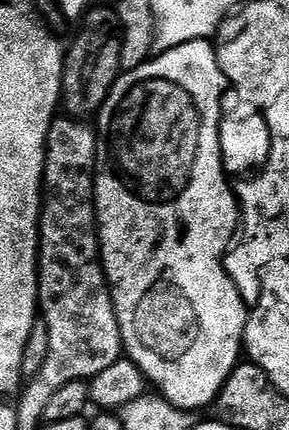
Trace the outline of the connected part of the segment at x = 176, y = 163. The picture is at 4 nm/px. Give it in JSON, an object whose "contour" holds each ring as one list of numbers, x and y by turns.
{"contour":[[200,38,179,48,150,57,134,70,127,70,111,88,107,100,101,105,100,114,95,118,97,131,97,169,95,189,97,192,97,232,101,239,101,263,105,266,105,279,109,281,109,291,113,293,115,312,121,329,121,344,127,358,136,364,145,375,146,383,156,393,171,404,184,410,204,411,204,406,212,407,217,401,223,384,231,372,242,361,245,329,249,323,249,307,239,296,235,284,225,270,224,257,229,253,239,230,239,203,234,187,229,187,230,179,224,168,220,152,221,97,227,91,223,68,219,68,217,52,212,41]]}

